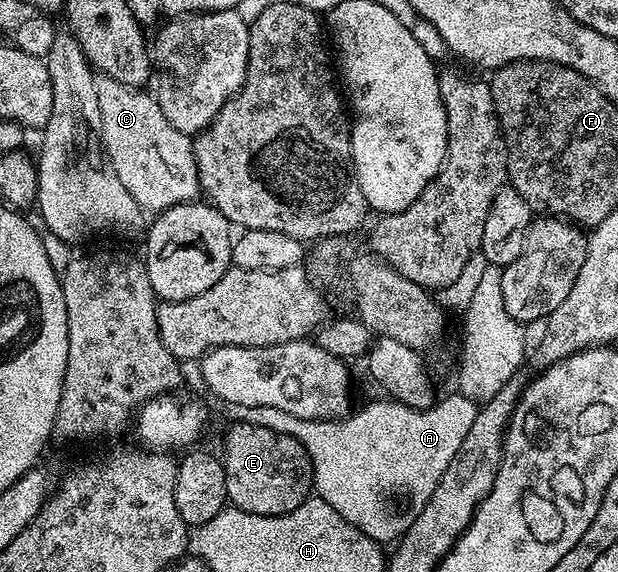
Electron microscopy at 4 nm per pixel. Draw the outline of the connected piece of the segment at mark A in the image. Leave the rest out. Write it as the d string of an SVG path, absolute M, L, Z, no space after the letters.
M452 392L449 398L442 397L428 410L415 410L404 403L393 400L372 402L360 411L349 413L343 418L331 420L306 420L298 416L290 416L290 412L282 412L282 408L246 408L239 407L238 418L242 422L252 422L272 429L275 433L289 434L298 439L308 453L311 462L311 485L315 497L320 498L342 520L354 524L358 532L370 536L370 540L381 544L395 543L403 535L406 526L394 515L388 514L388 501L403 490L417 490L421 499L429 498L442 480L442 472L450 468L450 460L462 448L462 440L470 433L474 425L478 404L458 392Z

